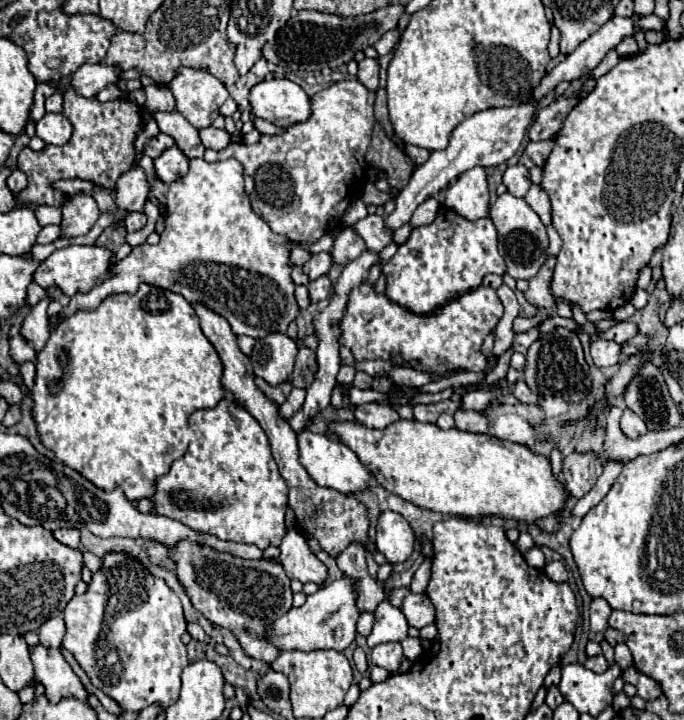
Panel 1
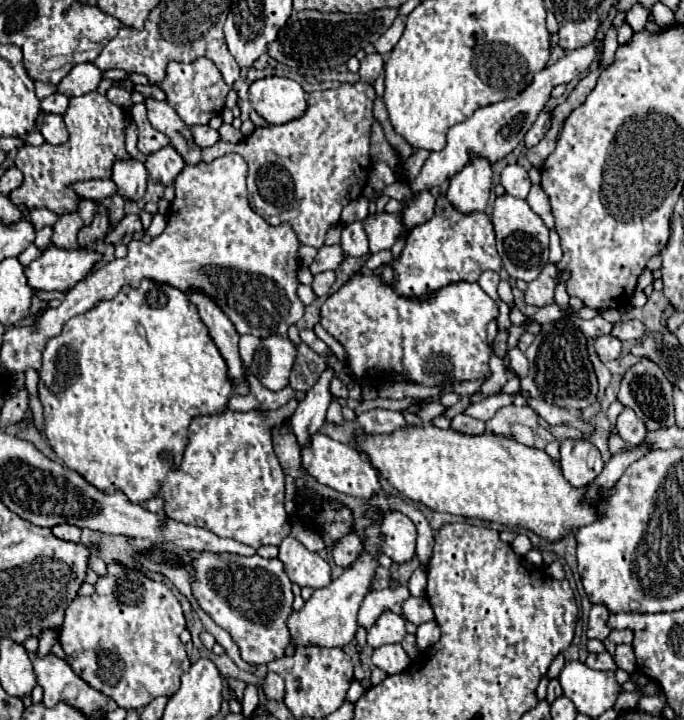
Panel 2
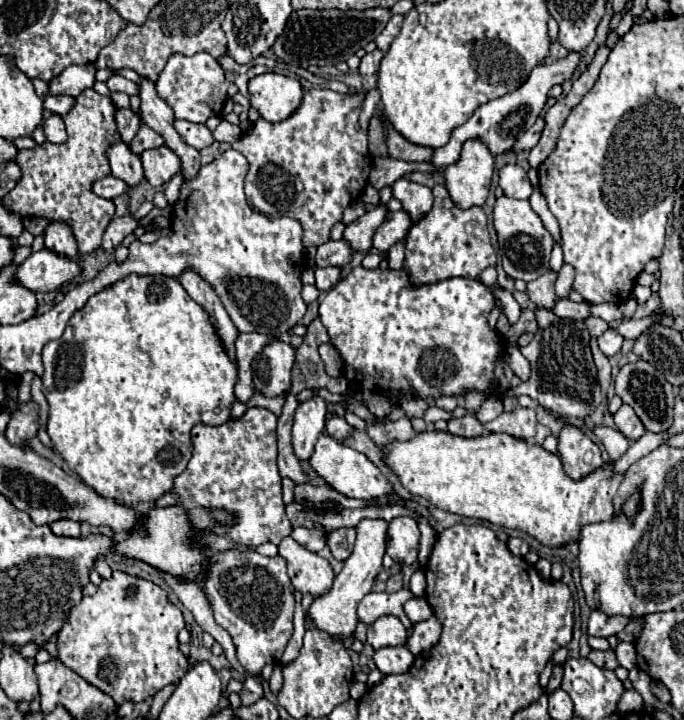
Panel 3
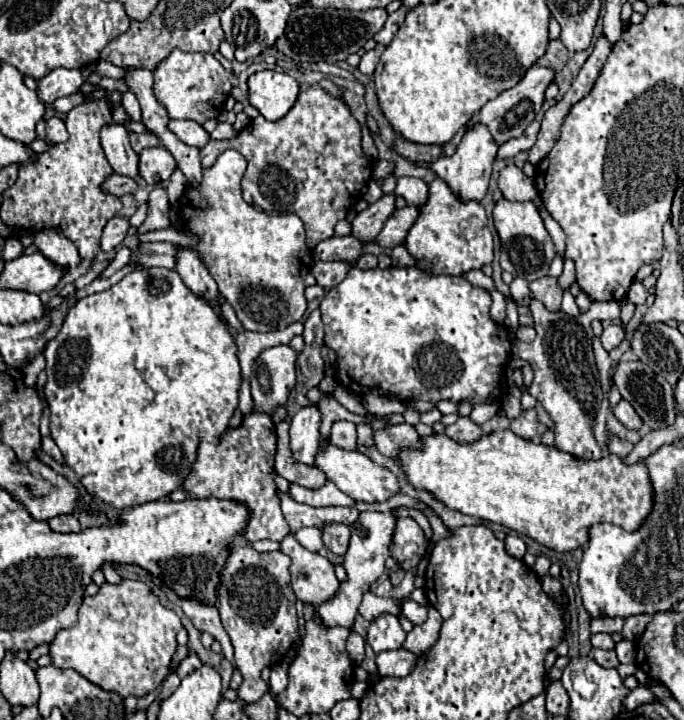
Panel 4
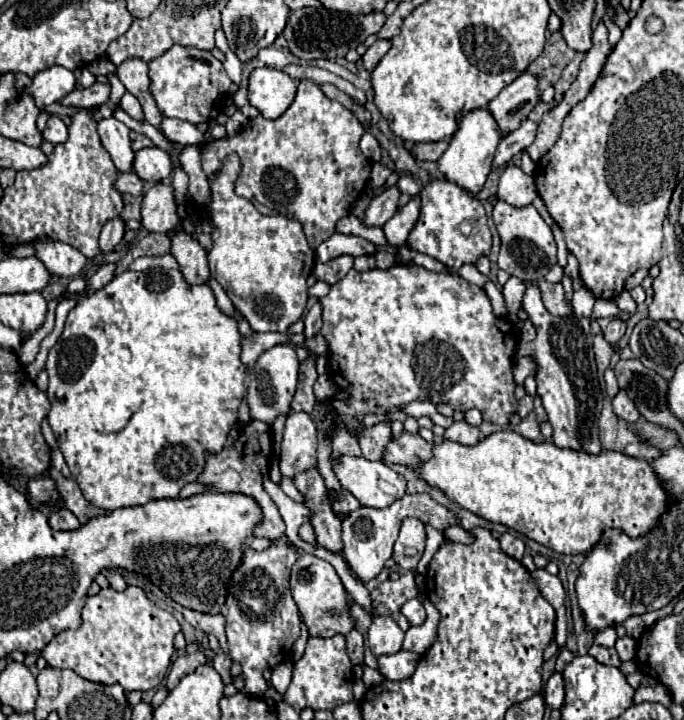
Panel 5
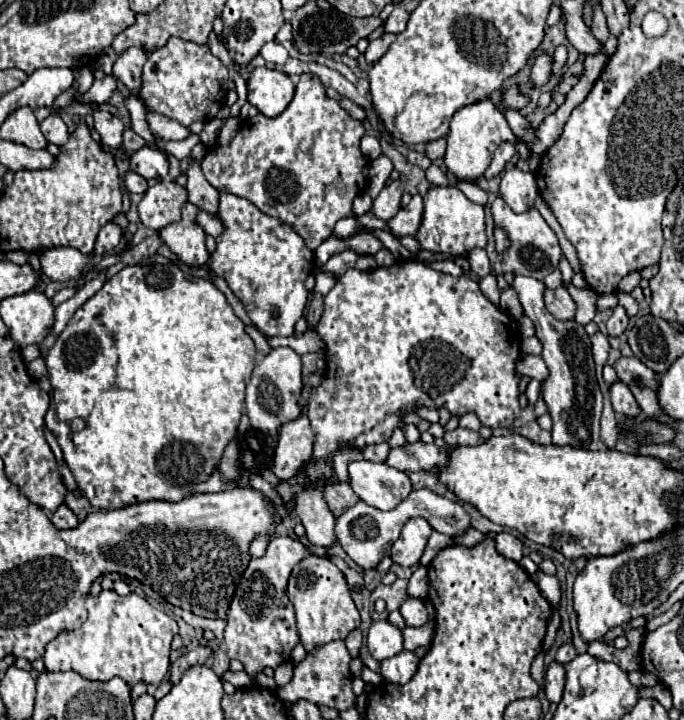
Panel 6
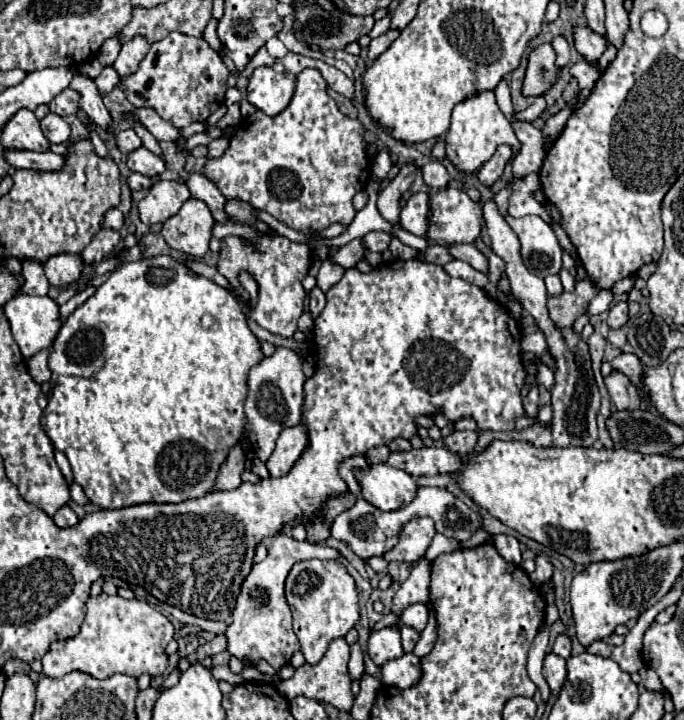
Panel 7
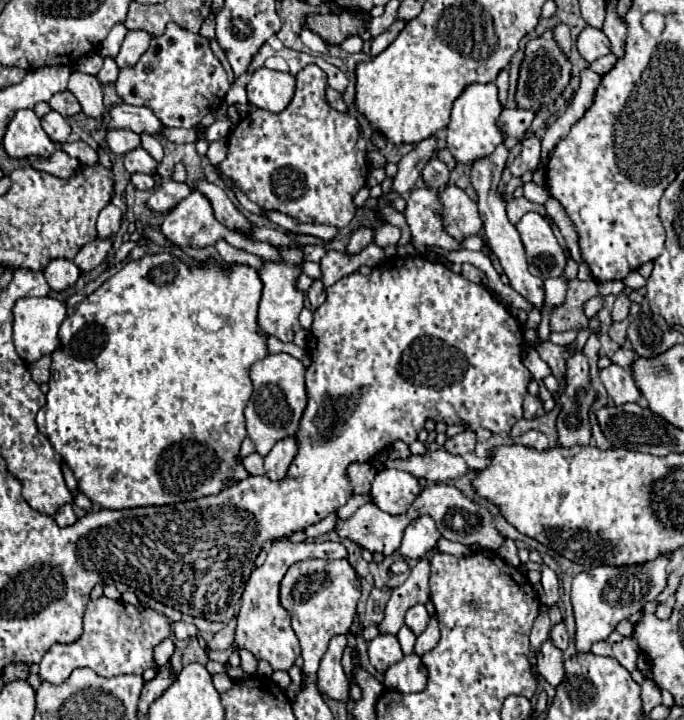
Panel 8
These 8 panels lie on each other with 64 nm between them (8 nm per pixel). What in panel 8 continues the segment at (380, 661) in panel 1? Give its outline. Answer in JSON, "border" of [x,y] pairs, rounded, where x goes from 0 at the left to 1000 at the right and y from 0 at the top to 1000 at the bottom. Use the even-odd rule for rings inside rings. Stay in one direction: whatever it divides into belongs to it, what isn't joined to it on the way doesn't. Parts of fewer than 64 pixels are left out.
{"border":[[[608,908],[591,911],[561,936],[561,953],[582,958],[588,964],[617,961],[623,956],[623,947],[626,947],[626,931],[617,922],[614,911]]]}

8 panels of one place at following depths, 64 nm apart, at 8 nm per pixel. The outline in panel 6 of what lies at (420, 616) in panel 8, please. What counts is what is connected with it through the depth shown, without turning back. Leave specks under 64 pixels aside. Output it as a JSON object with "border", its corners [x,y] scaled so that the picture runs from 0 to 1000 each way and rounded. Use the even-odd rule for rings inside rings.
{"border":[[[594,833],[585,844],[594,869],[620,869],[626,864],[626,850],[617,833]]]}

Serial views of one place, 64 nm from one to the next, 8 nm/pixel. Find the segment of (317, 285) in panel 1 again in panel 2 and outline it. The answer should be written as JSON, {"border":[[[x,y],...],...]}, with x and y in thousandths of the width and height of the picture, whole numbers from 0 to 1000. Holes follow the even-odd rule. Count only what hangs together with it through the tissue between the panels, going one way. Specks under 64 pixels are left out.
{"border":[[[488,375],[468,378],[468,381],[459,386],[459,392],[456,392],[456,400],[459,400],[462,411],[477,411],[477,408],[482,406],[482,400],[485,400],[488,389],[491,389],[491,381],[488,381]]]}

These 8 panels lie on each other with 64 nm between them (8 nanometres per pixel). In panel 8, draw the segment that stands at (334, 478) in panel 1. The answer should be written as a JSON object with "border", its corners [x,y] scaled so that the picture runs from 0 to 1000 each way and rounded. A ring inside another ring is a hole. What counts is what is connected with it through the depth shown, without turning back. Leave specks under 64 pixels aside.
{"border":[[[558,653],[550,658],[541,689],[544,697],[570,717],[591,714],[614,686],[611,664],[591,653]]]}

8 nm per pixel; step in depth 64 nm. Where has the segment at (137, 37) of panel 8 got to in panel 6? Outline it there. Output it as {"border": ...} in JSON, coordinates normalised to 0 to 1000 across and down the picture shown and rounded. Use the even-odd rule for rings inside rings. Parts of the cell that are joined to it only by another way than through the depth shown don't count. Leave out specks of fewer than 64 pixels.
{"border":[[[205,64],[184,67],[170,89],[167,89],[167,106],[193,128],[199,131],[199,122],[205,122],[205,94],[211,92],[211,83],[216,81],[216,72]]]}

